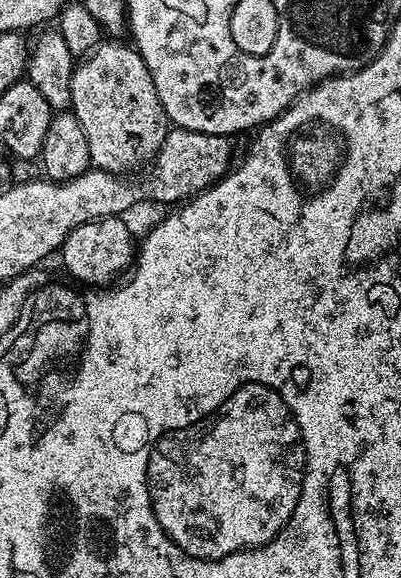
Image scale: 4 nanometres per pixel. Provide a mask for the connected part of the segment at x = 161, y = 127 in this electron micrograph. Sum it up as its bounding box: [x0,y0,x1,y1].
[71,39,169,173]

